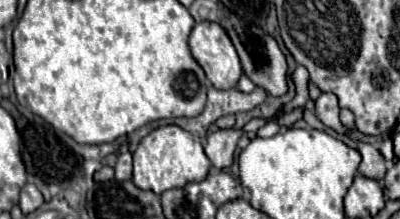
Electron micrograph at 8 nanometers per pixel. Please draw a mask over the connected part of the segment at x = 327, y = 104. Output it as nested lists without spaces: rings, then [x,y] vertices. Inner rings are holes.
[[[321,93],[315,99],[315,115],[323,125],[339,131],[341,135],[349,133],[349,129],[345,125],[341,125],[341,121],[339,121],[339,103],[333,93]]]

